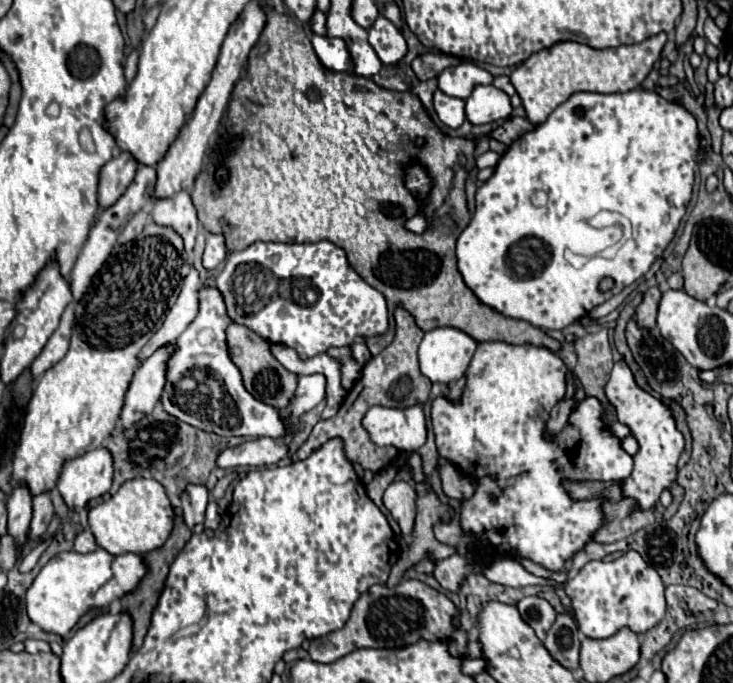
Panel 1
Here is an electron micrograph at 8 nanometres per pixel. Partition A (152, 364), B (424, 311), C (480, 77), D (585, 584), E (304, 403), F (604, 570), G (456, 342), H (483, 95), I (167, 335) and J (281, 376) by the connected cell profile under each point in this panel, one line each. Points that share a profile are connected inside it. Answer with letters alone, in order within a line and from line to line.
A
B
C
D F
E
G
H
I
J

